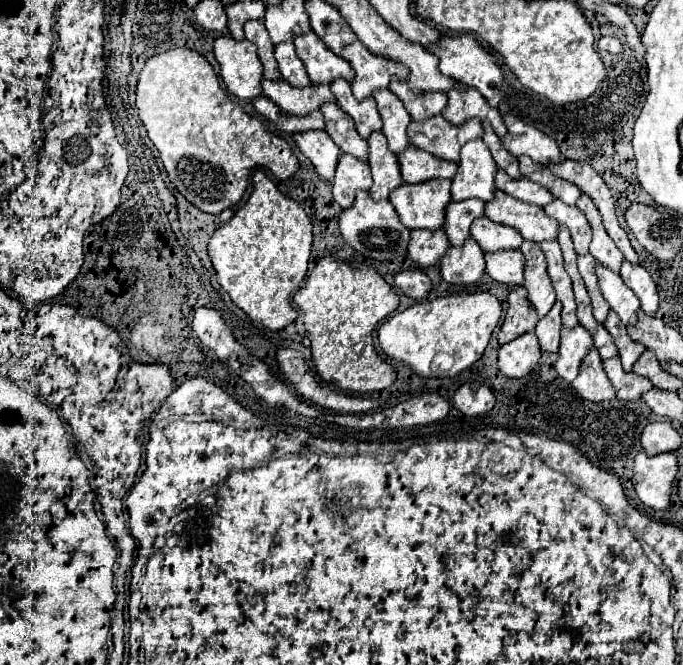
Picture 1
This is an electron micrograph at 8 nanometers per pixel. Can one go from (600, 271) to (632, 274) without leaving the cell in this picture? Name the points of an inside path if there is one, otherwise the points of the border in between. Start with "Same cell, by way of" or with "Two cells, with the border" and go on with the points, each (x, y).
Two cells, with the border (619, 274), (625, 285), (635, 293), (640, 301), (640, 310)

